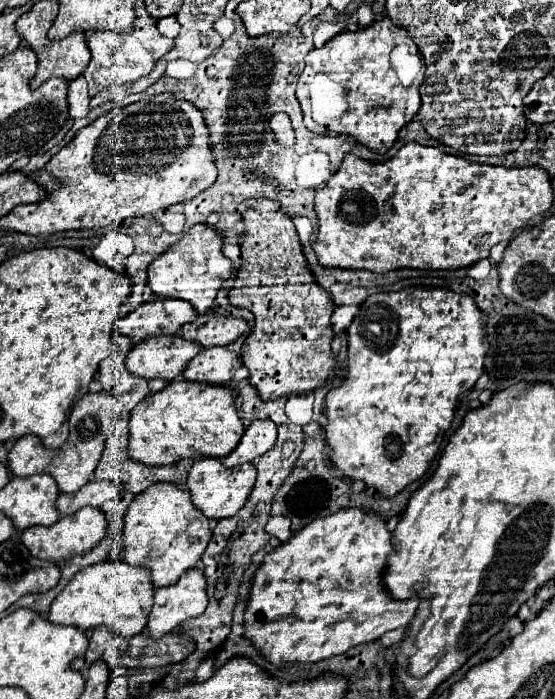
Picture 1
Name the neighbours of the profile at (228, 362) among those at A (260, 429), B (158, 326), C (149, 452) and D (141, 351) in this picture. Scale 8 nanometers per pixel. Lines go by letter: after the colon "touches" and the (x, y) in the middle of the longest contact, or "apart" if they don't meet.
A: apart
B: apart
C: touches (203, 383)
D: touches (191, 361)

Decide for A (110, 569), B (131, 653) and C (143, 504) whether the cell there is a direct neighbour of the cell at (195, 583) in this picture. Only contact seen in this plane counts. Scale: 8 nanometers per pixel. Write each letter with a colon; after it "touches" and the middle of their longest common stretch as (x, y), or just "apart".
A: touches (150, 610)
B: touches (157, 639)
C: touches (178, 580)

